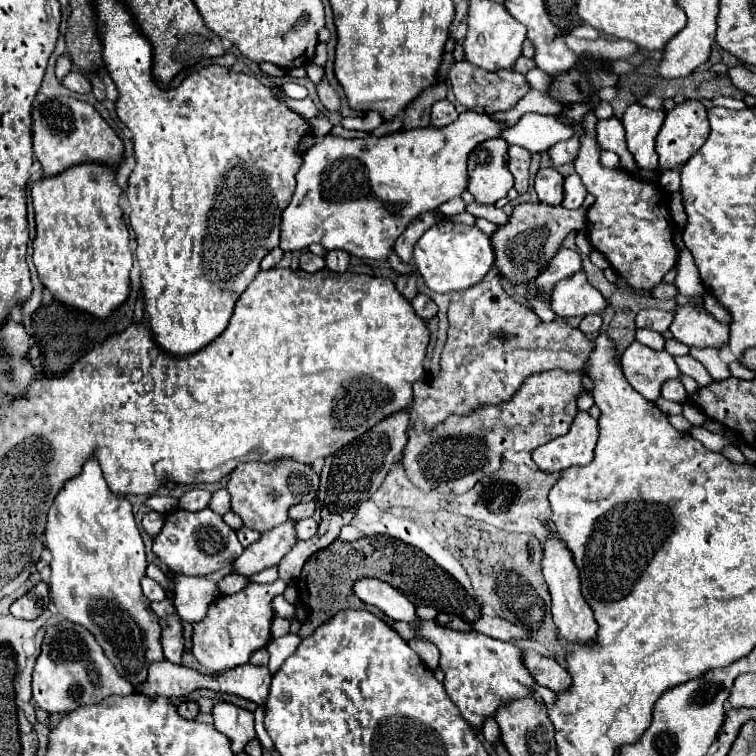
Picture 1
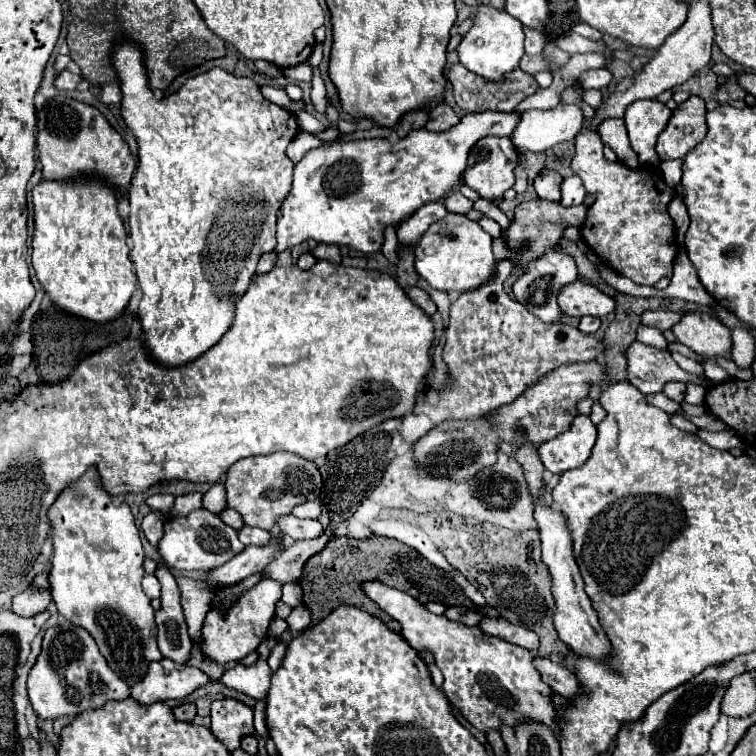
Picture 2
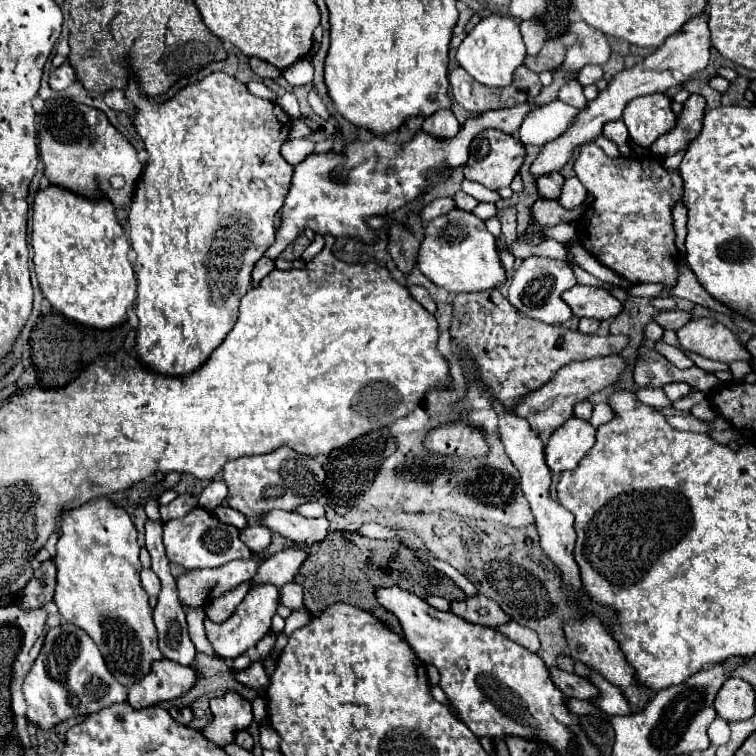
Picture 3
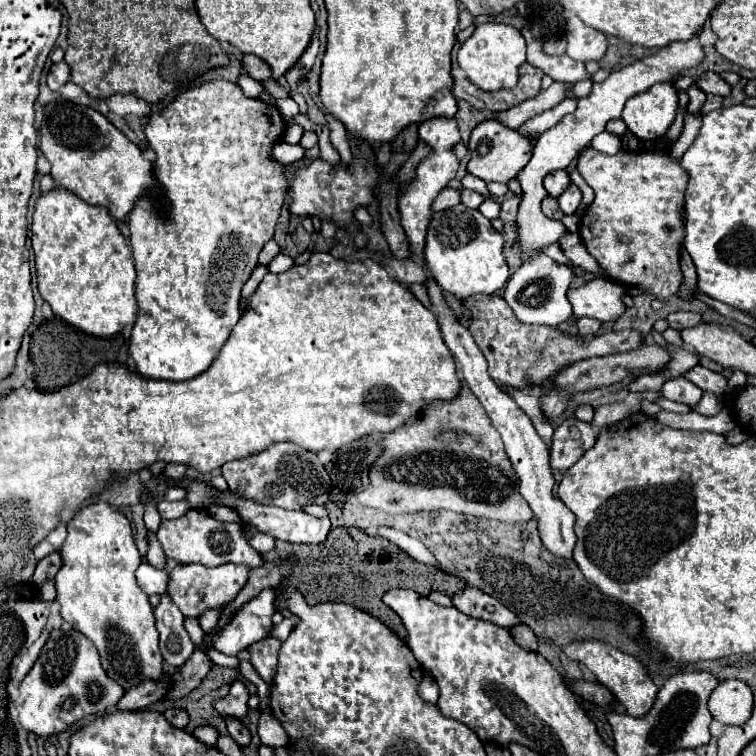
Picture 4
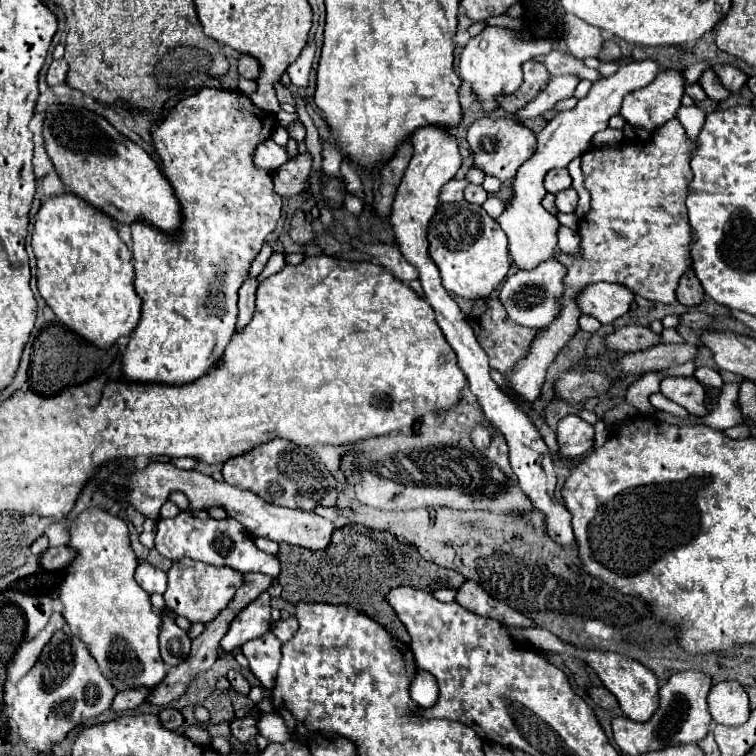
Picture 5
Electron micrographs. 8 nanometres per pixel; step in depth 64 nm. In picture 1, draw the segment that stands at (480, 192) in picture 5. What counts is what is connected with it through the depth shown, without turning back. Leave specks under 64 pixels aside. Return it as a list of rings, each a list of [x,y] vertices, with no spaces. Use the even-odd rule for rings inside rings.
[[[458,198],[458,200],[450,200],[450,202],[442,204],[442,208],[438,208],[438,210],[440,210],[442,214],[446,214],[446,216],[454,216],[454,214],[464,212],[464,208],[466,208],[464,200],[462,200],[462,198]]]

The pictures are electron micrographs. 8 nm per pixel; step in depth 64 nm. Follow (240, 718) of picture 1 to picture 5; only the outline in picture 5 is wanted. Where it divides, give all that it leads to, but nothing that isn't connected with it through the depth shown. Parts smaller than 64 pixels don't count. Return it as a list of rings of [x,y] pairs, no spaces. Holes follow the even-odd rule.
[[[230,670],[230,672],[228,672],[228,680],[230,680],[232,688],[234,688],[238,694],[242,694],[242,696],[249,694],[249,682],[242,676],[242,674],[240,674],[240,672]],[[190,726],[190,728],[186,728],[186,738],[190,738],[192,742],[196,742],[196,744],[202,744],[202,746],[208,746],[210,744],[210,734],[208,734],[208,730],[204,730],[204,728],[200,728],[200,726]]]

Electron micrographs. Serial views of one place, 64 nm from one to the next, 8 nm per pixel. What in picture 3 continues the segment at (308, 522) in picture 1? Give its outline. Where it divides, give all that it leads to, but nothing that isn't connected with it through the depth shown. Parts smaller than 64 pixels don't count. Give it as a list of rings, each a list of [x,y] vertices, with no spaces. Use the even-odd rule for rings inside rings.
[[[274,510],[268,516],[264,516],[264,526],[268,526],[272,532],[286,536],[296,544],[306,544],[306,542],[320,542],[322,538],[326,538],[328,520],[304,518],[296,512]]]

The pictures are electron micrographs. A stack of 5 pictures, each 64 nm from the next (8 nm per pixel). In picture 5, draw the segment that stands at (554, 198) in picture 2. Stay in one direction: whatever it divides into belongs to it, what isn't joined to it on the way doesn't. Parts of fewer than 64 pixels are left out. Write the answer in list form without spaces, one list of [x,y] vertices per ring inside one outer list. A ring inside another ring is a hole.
[[[566,168],[550,170],[550,172],[546,174],[546,178],[544,178],[544,186],[546,186],[546,190],[548,190],[550,194],[558,194],[558,192],[570,188],[570,184],[572,184],[572,178],[570,178],[570,174],[568,174]]]

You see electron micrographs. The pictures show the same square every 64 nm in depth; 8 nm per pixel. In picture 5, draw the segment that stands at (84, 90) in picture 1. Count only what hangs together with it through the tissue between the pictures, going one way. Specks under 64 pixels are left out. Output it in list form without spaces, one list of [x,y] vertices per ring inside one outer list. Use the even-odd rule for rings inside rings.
[[[54,60],[50,64],[50,70],[48,70],[48,76],[46,76],[46,82],[50,88],[58,86],[58,84],[64,84],[66,82],[66,74],[68,74],[68,64],[66,60]]]

